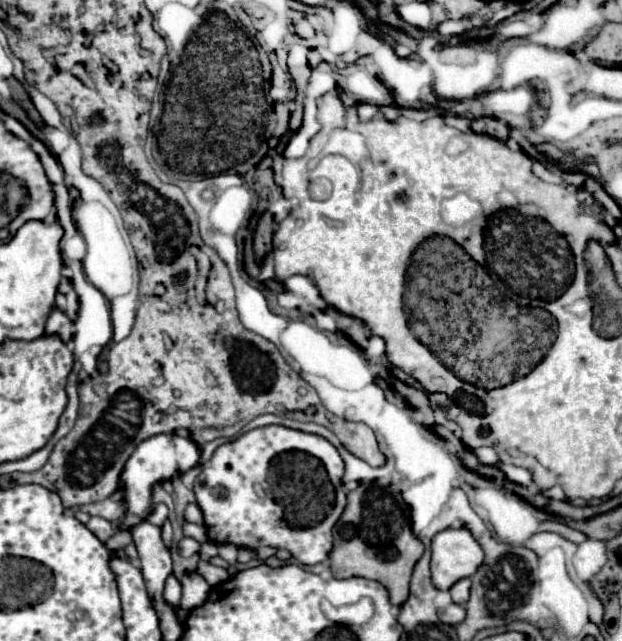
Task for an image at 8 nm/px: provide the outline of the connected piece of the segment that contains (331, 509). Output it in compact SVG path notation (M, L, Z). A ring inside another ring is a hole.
M269 425L247 431L239 439L221 445L195 479L193 491L197 505L203 511L203 523L209 541L245 547L253 551L253 557L259 561L275 555L277 549L287 549L299 563L317 565L323 563L333 549L331 529L345 507L341 477L343 459L327 439L279 425Z

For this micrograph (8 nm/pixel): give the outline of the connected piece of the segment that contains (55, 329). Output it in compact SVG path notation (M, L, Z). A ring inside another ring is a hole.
M55 307L55 309L51 311L51 315L49 315L49 319L47 319L45 333L47 333L47 335L57 333L65 343L69 343L71 337L73 337L73 321L71 321L63 311L59 311L59 309Z

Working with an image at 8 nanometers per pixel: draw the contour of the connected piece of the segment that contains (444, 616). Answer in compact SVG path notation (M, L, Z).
M451 603L449 607L441 609L439 611L439 619L447 625L457 625L465 619L465 607L463 605L457 605L457 603Z

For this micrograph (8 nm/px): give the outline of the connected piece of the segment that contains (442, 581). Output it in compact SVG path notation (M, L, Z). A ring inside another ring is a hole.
M467 527L445 529L433 537L431 577L437 589L447 591L463 577L471 577L483 563L483 549Z

